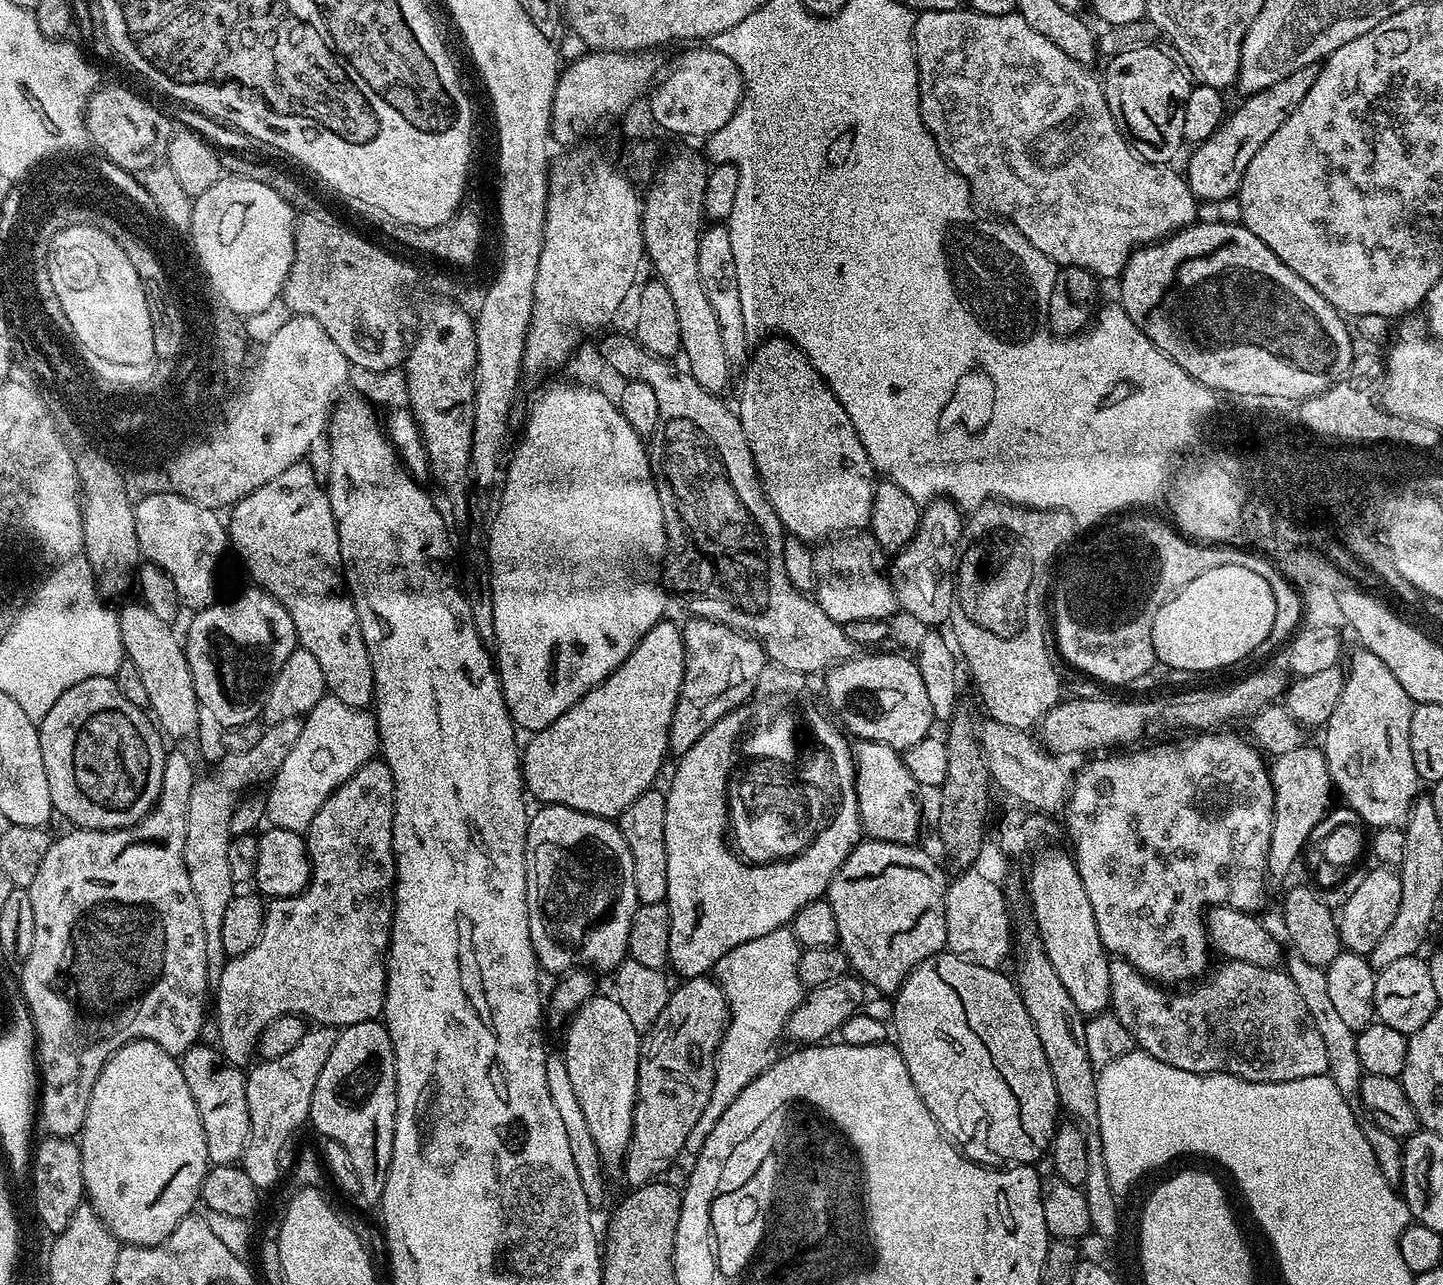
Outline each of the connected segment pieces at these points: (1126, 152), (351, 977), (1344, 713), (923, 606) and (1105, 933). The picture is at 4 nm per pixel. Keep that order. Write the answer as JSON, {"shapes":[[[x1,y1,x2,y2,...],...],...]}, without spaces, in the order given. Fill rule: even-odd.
{"shapes":[[[968,6,954,10,922,12,915,17,912,25,912,46,916,53,916,73,920,76,920,117,928,127,928,133,934,138,938,150,952,165,952,169,963,180,968,181,973,197,981,205,984,203,990,211,1000,215,997,217,1003,218,1011,227,1017,228,1035,248,1042,250,1042,254,1046,254,1046,258,1050,258,1053,264,1069,268,1086,268,1101,281,1115,281,1123,276,1128,259,1137,248,1163,241,1181,228,1197,223,1198,201,1188,188,1187,179,1183,175,1175,176,1174,173,1167,172,1167,167,1143,160,1134,151,1133,145,1113,116,1104,97,1103,83,1097,77,1095,80,1085,65,1062,54,1062,50,1058,50,1058,46,1054,46,1050,38,1042,38,1042,34,1038,34,1038,30,1034,30,1034,26,1026,22,1026,18,1022,18,1016,12,978,14]],[[373,758,367,764,363,764,344,784,341,784,318,810,316,817,312,819,312,827,306,836,308,854,312,865,312,875,307,888,299,892,297,896,281,896,273,899,267,905,264,914,264,929,262,929,260,936,256,939,256,945,249,952,231,957,222,973,222,984,218,987,218,994,214,999,214,1005,216,1005,214,1023,220,1035,218,1043,219,1055,227,1063,235,1066,244,1066,244,1063,251,1058,252,1052,254,1056,254,1049,257,1047,258,1037,263,1029,280,1016,309,1012,320,1024,347,1026,381,1015,384,1007,384,978,386,975,386,968,382,963,382,950,388,947,393,910,389,896,390,889,394,884,394,857,392,854,393,811,394,789,392,787,392,771,388,769,388,765,384,763,383,759]],[[1357,651,1352,656,1352,669,1343,677,1344,689,1340,701,1323,729,1322,760,1326,765,1327,779,1334,785,1338,796,1361,816,1359,819,1369,829,1396,828,1407,821,1408,813,1412,811,1412,801,1422,787,1420,775,1414,770,1414,758,1410,754,1410,718,1414,701,1395,680,1394,674,1388,676,1390,670,1384,672,1386,665,1380,668,1382,664,1376,664,1376,659,1372,660,1374,654]],[[936,498,929,504,932,505,921,511,920,524,911,542,895,555,890,588,894,600,896,596,897,602,909,612,912,620,920,620,923,624,932,626,940,616,940,583,947,576,949,579,957,563,958,549,961,547,960,535,965,535,966,520,965,517,960,517,961,509,947,498]],[[1220,731,1197,735,1200,737,1188,740,1185,744,1160,744,1157,748,1144,748,1141,752,1128,752,1125,756,1104,754,1101,760,1092,760,1082,766,1080,764,1062,812,1068,836,1072,839,1072,848,1076,851,1076,875,1082,878,1082,886,1086,886,1086,898,1090,898,1090,906,1094,910,1100,945,1104,947,1105,953,1124,960,1134,971,1142,973,1146,980,1160,986,1184,986,1205,975,1204,967,1208,964,1210,953,1205,927,1205,912,1209,906,1224,905,1236,911,1256,914,1264,904,1264,876,1268,872,1268,848,1272,845,1274,806,1270,772,1266,764,1264,768,1265,757,1245,737,1244,741,1232,732]]]}

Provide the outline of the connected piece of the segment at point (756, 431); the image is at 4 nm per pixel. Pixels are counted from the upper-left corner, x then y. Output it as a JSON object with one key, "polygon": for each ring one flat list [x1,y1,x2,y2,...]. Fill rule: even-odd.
{"polygon":[[772,334,767,337,768,340,752,356,752,361,748,364,748,369,744,372,744,377,740,380,740,408,738,415,740,425,746,434,746,442,750,446,750,454,756,463,756,474,760,478,760,484,764,488,764,493,768,495,768,501,771,502,773,510,776,511,776,517,784,525,785,533,796,535,795,539,800,542,806,540,819,541,829,534,839,533,841,530,864,530,869,527,870,501,874,495,874,484,868,479,874,473,874,465,868,460,868,450,862,446,860,434,850,422,849,416,838,401,836,393,828,389,825,377,819,376,816,372,816,365,811,359,791,339,785,338,779,334]]}

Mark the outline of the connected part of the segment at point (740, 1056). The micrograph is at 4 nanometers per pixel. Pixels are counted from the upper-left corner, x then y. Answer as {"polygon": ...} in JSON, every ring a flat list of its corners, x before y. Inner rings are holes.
{"polygon":[[791,927,774,928,765,936,753,936,737,948,731,948,721,960,714,965,714,976,721,988,724,989,724,997,728,999,730,1019,724,1030,724,1039,720,1041,720,1047,716,1049,716,1081,710,1102,706,1110,698,1118,694,1130,690,1130,687,1151,696,1154,703,1145,704,1139,714,1124,722,1118,722,1114,734,1102,739,1092,743,1092,746,1085,755,1080,769,1064,774,1056,768,1051,776,1044,780,1032,785,1031,788,1023,788,1015,798,1007,802,999,802,985,800,983,800,953,801,945,796,943,796,935]]}

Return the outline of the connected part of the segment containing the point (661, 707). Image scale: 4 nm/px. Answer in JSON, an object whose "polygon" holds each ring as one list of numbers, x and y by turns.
{"polygon":[[668,618,661,619,659,624,652,627,639,642,636,643,635,650,627,656,623,662,616,667,615,670,608,673,596,687,591,688,584,693,571,708,567,708,565,712,553,722,550,726,546,726,541,732,535,733,531,737,532,741,522,748,522,775,524,777,524,786,529,793,532,792,540,799,541,805,561,804,562,806,570,806,579,812,586,814,594,814,605,818,619,817,621,812,626,810,626,806,630,806,630,802,634,802,636,796,640,796,643,792,649,791,653,787,652,784,656,780,656,775,660,772,660,767,664,764,664,755,668,752,668,727,673,727,672,716,676,712,676,700,680,696,680,688,684,684,684,642,682,632,679,627,676,628,668,621]]}

